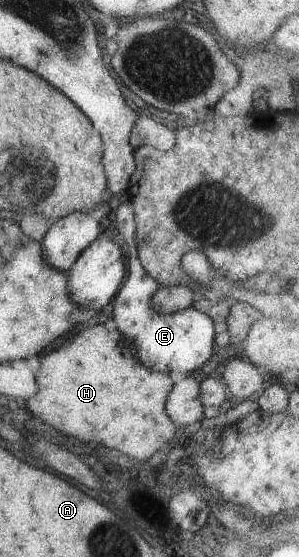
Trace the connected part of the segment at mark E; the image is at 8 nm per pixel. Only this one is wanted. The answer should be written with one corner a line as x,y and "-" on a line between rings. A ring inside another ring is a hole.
113,202
114,214
107,228
116,228
116,231
123,235
126,243
126,257
128,257
128,275
126,281
120,284
114,295
114,321
116,329
124,337
132,339
134,357
140,365
152,367
156,371
170,374
172,371
190,375
196,373
198,368
212,355
214,331
213,321
202,312
194,308
184,308
172,313
158,314
154,309
151,300
154,293
159,289
158,283
140,263
135,249
135,217
131,203

